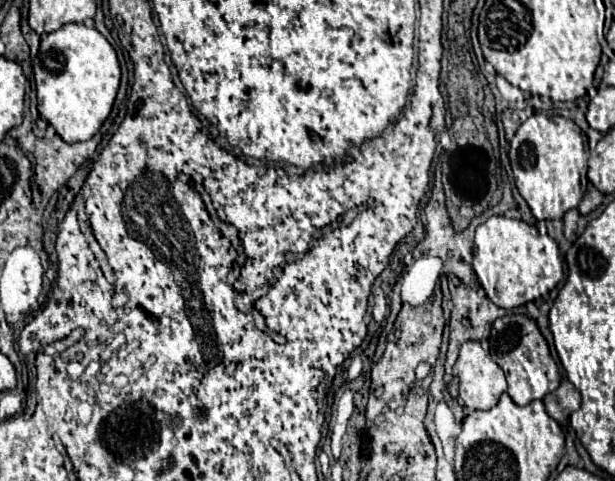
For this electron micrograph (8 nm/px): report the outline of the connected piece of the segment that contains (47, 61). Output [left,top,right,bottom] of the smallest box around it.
[34,25,121,143]

